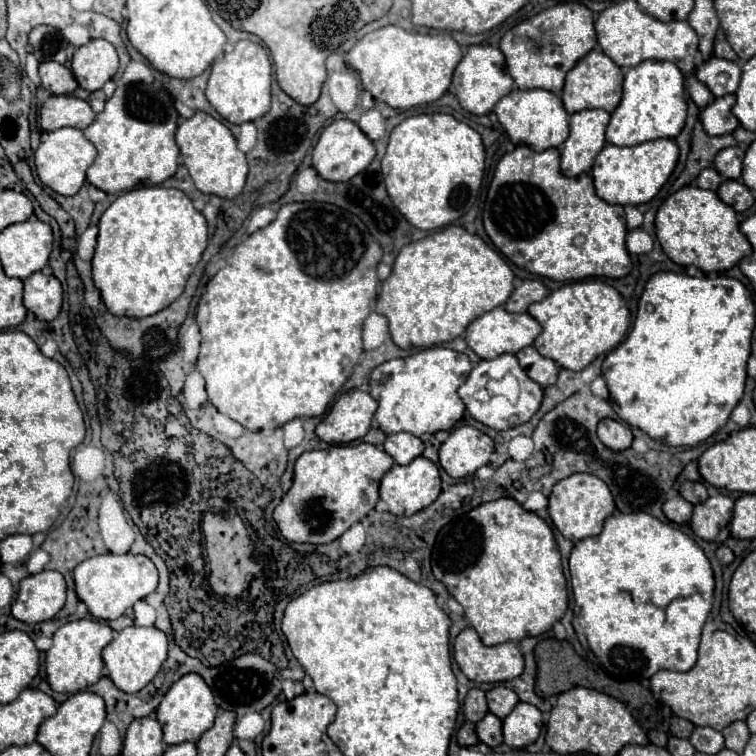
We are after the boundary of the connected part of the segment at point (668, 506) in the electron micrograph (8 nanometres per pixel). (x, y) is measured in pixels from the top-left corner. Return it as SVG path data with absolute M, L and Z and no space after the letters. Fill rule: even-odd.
M678 495L678 497L674 497L674 499L668 499L668 501L662 505L662 511L664 511L664 515L666 515L668 521L682 525L682 523L688 523L688 521L690 521L692 505Z

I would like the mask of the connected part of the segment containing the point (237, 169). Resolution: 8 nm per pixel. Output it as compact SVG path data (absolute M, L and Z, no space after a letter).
M198 111L178 125L176 143L180 147L182 163L186 165L196 189L226 199L238 197L242 193L248 175L248 163L244 153L236 147L236 139L226 125L222 125L212 115Z

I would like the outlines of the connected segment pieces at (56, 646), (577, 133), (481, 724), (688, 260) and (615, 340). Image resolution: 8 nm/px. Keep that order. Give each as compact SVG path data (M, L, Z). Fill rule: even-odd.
M80 619L62 625L54 637L52 647L46 651L46 677L54 691L76 693L94 685L102 677L102 649L112 641L114 631L96 619Z
M584 109L570 115L570 135L562 147L562 175L578 177L592 169L594 157L606 145L604 131L610 113L604 109Z
M486 713L486 717L476 723L476 735L488 747L500 745L502 743L502 721L494 717L492 713Z
M694 185L682 187L672 193L656 213L656 237L662 245L662 251L678 265L694 265L704 273L710 271L728 271L738 265L740 257L750 255L750 243L746 237L740 237L736 211L730 205L724 205L714 191L698 189ZM742 241L742 255L740 255Z
M572 281L552 291L544 301L528 307L528 313L542 325L534 347L560 367L582 371L598 355L612 351L622 343L630 327L630 311L622 295L602 281Z

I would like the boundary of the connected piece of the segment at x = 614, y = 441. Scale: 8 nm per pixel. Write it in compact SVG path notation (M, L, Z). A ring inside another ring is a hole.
M602 419L598 423L598 439L614 451L624 451L632 445L632 431L626 423L614 419Z

